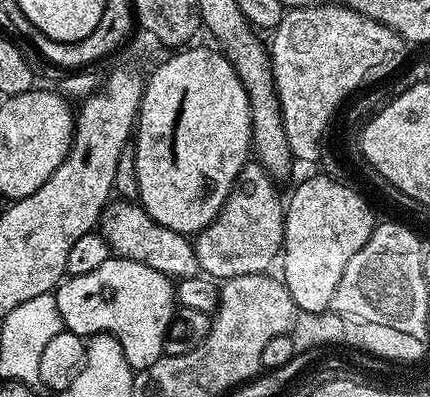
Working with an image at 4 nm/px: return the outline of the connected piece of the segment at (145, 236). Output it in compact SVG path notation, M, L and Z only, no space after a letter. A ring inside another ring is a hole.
M112 202L103 212L101 234L109 241L116 256L136 259L141 265L149 265L149 269L157 269L157 273L165 273L172 281L200 274L194 242L173 229L165 229L165 225L157 225L157 221L153 221L153 217L149 217L149 213L138 202Z

